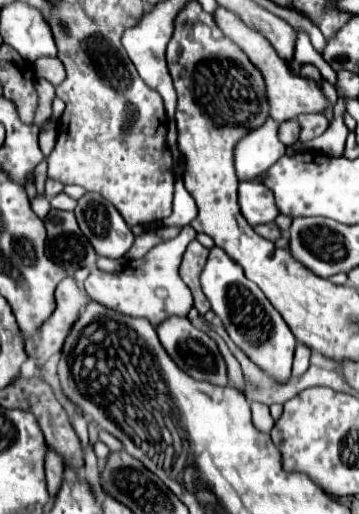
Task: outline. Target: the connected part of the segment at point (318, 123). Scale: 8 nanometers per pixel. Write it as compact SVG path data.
M298 115L298 123L302 125L302 133L300 133L302 143L320 137L328 129L328 121L322 115Z

